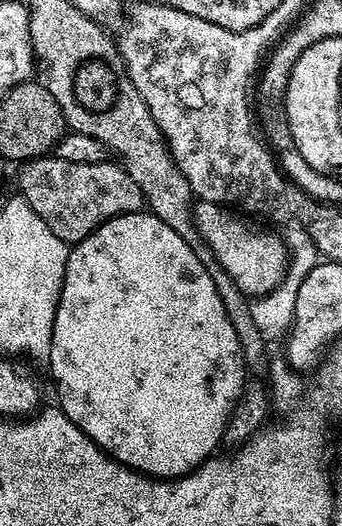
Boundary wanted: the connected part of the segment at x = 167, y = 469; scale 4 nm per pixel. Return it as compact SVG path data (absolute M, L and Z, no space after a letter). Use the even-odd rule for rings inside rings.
M86 237L69 249L69 262L65 265L57 314L53 320L53 341L49 345L48 361L53 381L57 384L57 397L61 400L59 408L67 415L67 419L71 419L75 427L82 429L113 460L138 473L158 479L184 477L218 452L217 444L229 425L229 416L242 400L241 384L245 381L245 373L247 374L240 341L209 273L206 277L161 277L161 243L89 241Z

